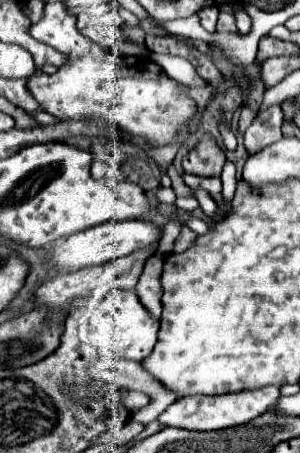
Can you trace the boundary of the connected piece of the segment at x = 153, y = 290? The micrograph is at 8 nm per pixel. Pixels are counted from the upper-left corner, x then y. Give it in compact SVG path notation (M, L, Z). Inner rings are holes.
M153 255L147 261L145 271L135 287L139 299L155 319L159 319L161 315L161 271L163 271L163 259Z

